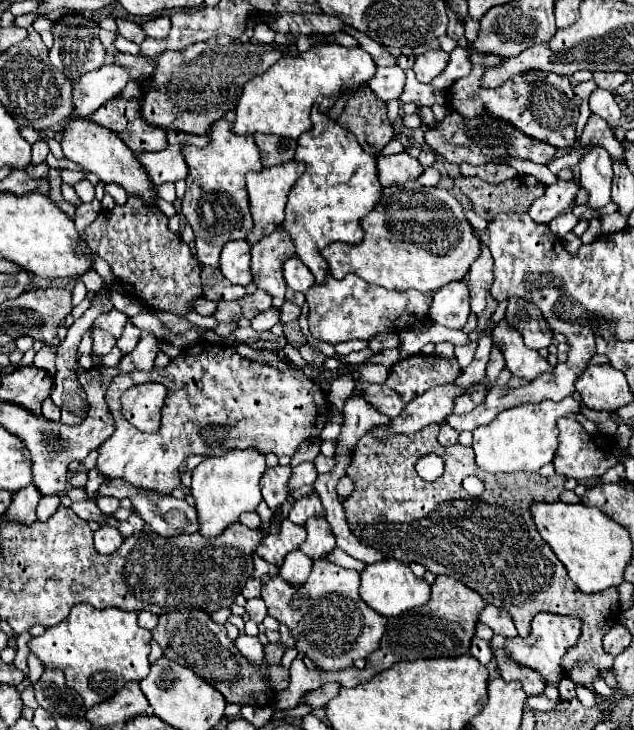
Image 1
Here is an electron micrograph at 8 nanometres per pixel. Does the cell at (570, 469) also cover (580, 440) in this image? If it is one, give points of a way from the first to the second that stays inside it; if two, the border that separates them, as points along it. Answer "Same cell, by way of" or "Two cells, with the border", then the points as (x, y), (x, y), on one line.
Same cell, by way of (570, 458)

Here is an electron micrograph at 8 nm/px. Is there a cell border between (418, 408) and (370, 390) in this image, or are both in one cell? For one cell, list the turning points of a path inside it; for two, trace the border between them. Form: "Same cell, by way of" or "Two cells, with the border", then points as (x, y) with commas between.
Two cells, with the border (392, 419), (403, 415), (403, 411), (404, 408), (406, 408), (407, 403)

